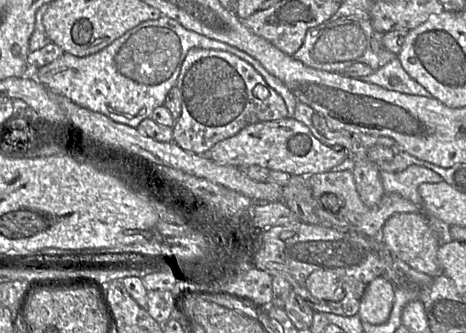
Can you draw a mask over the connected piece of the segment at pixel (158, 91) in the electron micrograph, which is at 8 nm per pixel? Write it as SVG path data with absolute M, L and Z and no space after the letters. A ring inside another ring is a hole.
M166 16L140 23L94 54L77 57L63 53L53 62L32 70L30 75L47 89L65 96L78 106L136 128L144 119L150 118L155 108L163 106L167 94L176 86L188 51L193 48L225 51L250 64L283 98L288 111L287 118L294 116L297 105L295 96L255 58L224 42L187 30Z

